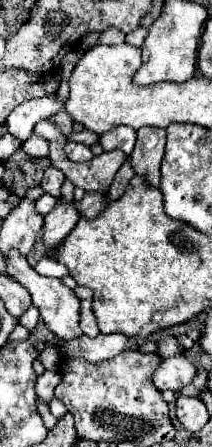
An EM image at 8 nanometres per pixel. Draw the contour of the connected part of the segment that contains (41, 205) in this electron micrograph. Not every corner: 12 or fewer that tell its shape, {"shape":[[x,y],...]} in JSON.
{"shape":[[44,194],[36,200],[36,208],[42,216],[52,212],[56,198]]}

